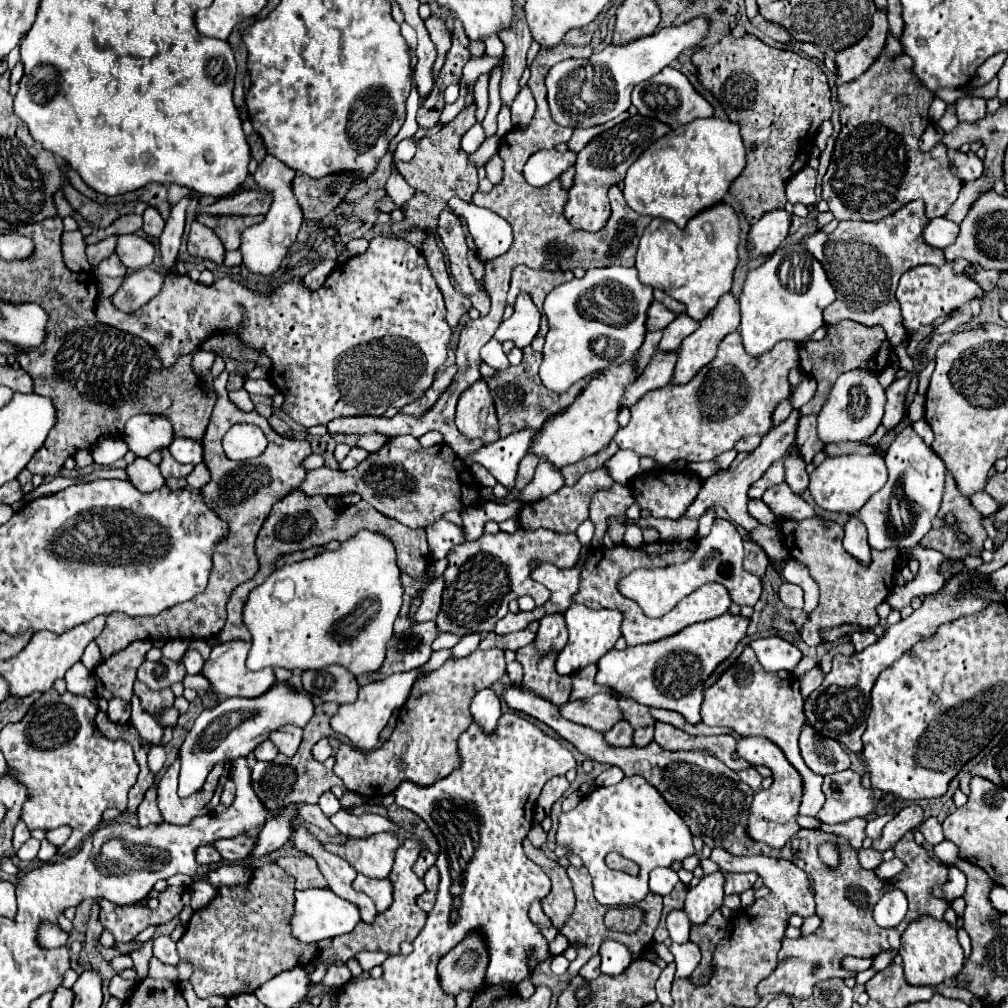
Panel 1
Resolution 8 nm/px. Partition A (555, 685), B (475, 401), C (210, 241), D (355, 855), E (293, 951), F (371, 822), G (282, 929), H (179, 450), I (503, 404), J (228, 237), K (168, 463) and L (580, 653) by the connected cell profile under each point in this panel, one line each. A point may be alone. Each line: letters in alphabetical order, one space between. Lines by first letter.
A
B
C
D
E G
F
H
I
J
K
L

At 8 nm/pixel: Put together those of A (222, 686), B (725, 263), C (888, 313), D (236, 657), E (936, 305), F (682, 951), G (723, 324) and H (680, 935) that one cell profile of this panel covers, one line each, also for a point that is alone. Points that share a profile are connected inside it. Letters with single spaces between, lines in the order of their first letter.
A D
B
C
E
F
G
H

